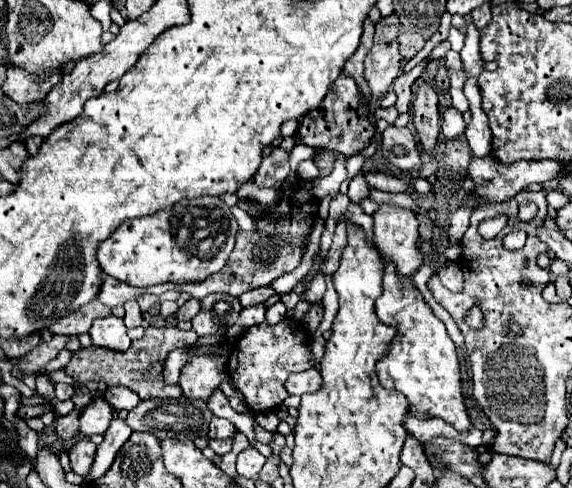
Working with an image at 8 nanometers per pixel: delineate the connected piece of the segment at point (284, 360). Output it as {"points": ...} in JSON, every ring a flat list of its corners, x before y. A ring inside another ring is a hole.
{"points":[[284,319,278,325,260,323,250,327,242,337,238,337,228,357,230,381,244,395,244,401,254,413,266,413,278,407,288,397,288,391,284,389,288,375,296,371,306,371,308,367,312,367,308,333,294,319]]}

